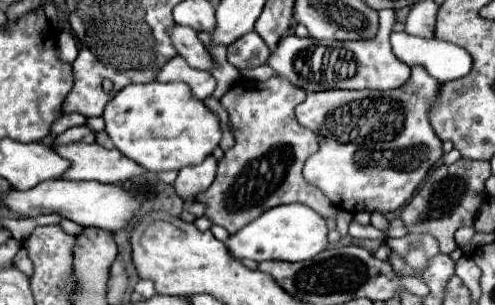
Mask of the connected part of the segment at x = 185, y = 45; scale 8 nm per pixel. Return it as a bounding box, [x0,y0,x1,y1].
[171,26,215,70]

